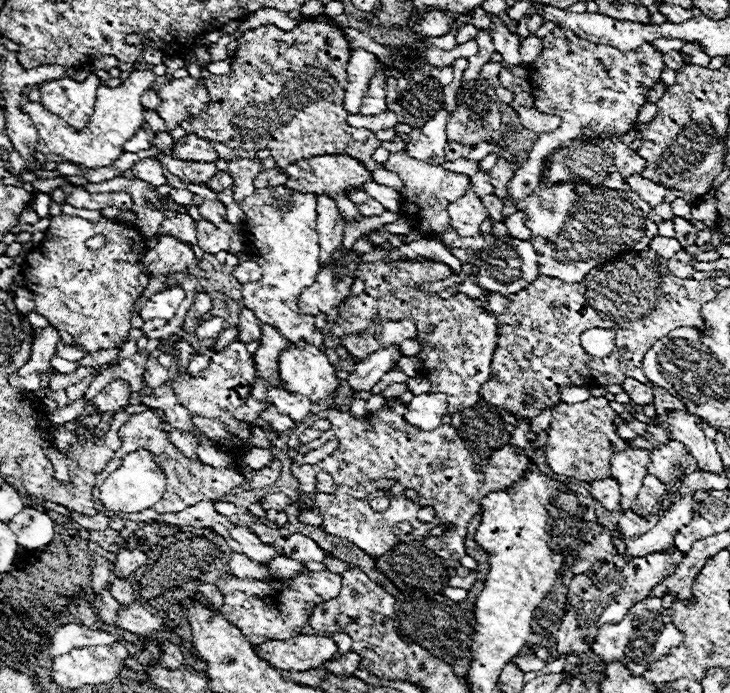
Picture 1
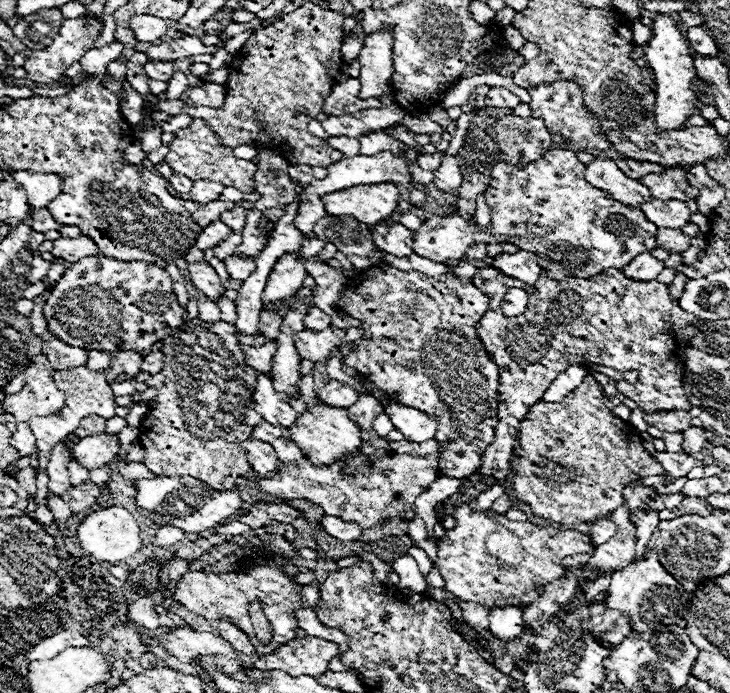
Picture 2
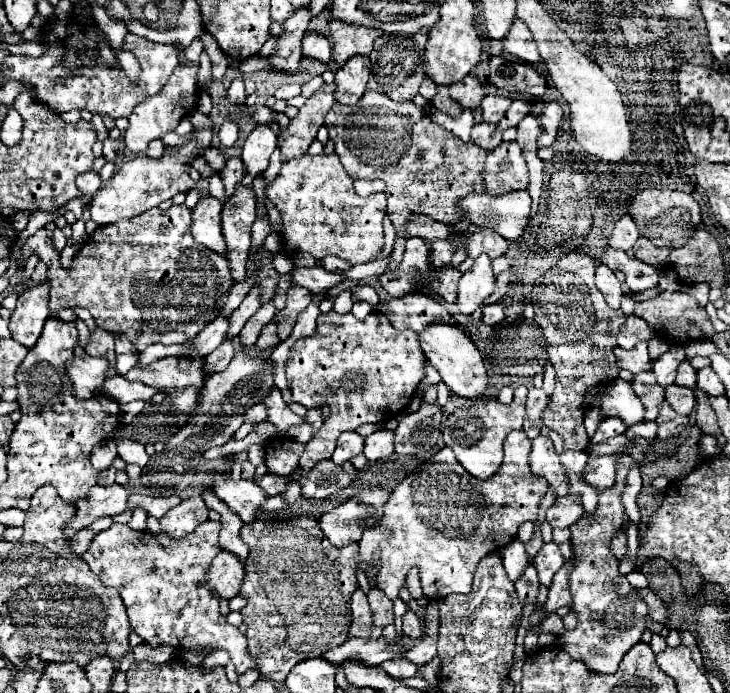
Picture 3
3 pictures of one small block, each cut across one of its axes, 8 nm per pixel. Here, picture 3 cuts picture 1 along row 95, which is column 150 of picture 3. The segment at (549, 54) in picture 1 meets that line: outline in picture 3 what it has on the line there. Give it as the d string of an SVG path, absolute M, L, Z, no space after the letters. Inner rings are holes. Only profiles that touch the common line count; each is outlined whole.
M212 520L200 524L194 532L190 532L182 540L168 538L162 532L160 534L152 534L146 530L138 532L126 524L112 524L108 530L102 530L94 536L90 548L82 554L82 558L106 586L112 586L120 592L124 606L128 610L130 626L146 644L150 644L152 648L172 646L172 648L192 650L198 654L226 650L236 666L236 672L244 674L248 668L254 668L254 662L248 658L246 636L240 634L238 628L226 622L226 618L220 614L218 596L214 596L214 592L206 588L206 570L210 568L212 558L220 552L218 532L220 532L220 522L212 522Z

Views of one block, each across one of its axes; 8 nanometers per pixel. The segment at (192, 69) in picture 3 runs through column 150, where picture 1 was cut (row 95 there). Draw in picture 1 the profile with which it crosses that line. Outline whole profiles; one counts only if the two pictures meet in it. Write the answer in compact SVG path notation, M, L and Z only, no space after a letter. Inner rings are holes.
M92 70L100 78L94 114L90 118L90 124L82 130L76 130L60 116L48 112L40 102L28 102L22 106L22 110L32 118L34 128L38 130L38 144L36 150L42 154L60 154L66 160L82 166L82 168L94 168L94 166L110 166L114 160L118 160L124 154L124 144L144 128L144 112L142 112L142 92L148 90L156 76L150 70L132 72L130 78L126 78L120 86L108 88L104 82L110 78L106 70Z

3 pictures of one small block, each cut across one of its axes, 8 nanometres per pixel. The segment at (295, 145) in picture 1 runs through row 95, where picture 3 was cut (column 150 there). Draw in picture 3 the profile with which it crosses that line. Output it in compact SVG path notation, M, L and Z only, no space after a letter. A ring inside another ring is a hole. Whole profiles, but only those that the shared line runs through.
M184 204L172 206L168 210L152 208L132 220L118 220L108 226L98 226L90 240L84 242L84 246L74 256L70 270L62 268L60 252L54 248L52 240L48 240L46 228L40 228L24 242L20 260L26 260L30 254L38 254L40 260L48 266L52 314L64 308L88 308L98 328L126 336L140 352L156 342L178 344L194 338L220 314L234 284L226 256L194 244L194 238L190 236L190 210Z

